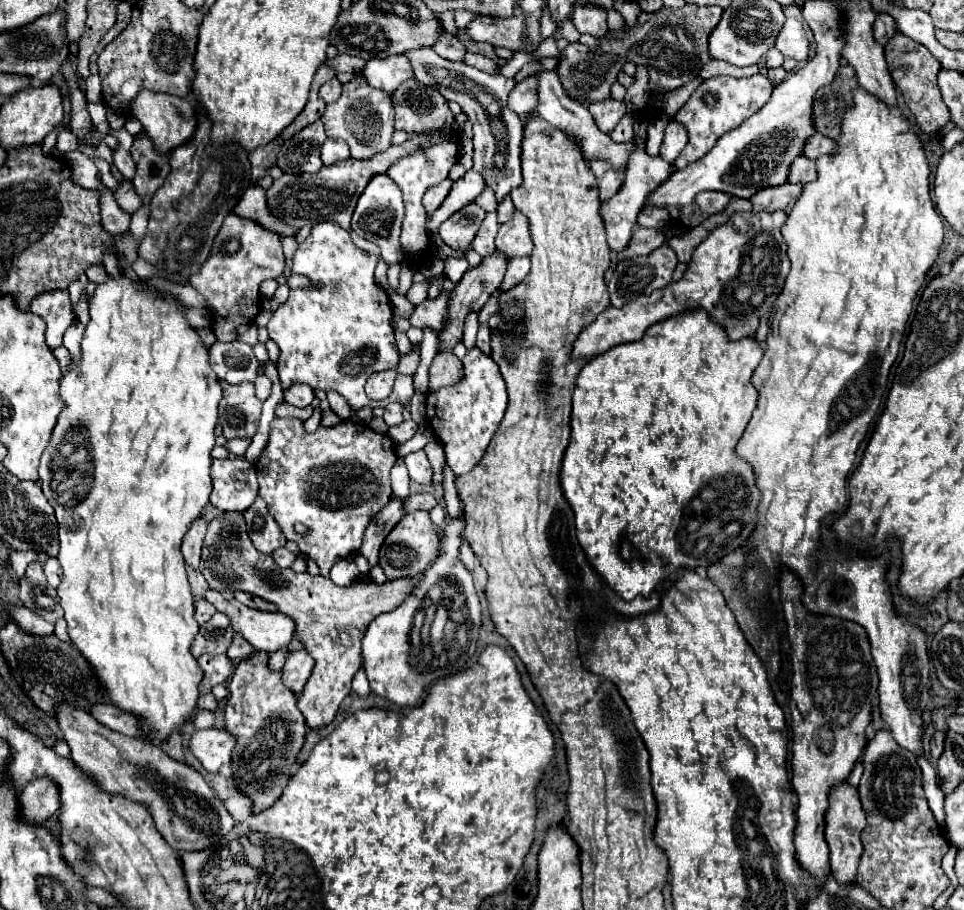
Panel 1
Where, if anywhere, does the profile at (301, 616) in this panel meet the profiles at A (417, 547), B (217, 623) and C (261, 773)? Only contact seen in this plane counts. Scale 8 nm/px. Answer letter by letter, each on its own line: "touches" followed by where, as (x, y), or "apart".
A: touches (403, 577)
B: apart
C: touches (300, 710)

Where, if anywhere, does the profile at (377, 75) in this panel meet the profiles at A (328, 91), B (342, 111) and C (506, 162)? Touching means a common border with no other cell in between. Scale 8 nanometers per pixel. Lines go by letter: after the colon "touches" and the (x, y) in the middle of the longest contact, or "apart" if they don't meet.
A: apart
B: touches (372, 85)
C: touches (411, 64)

